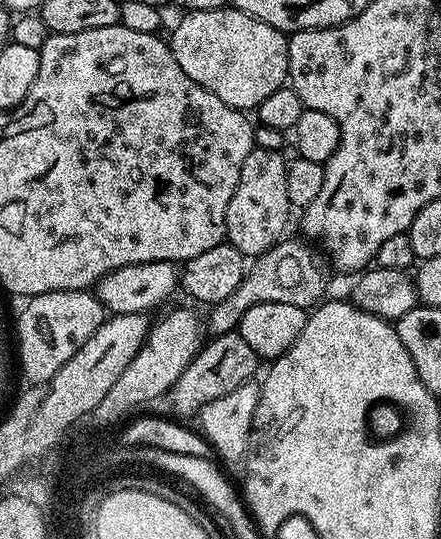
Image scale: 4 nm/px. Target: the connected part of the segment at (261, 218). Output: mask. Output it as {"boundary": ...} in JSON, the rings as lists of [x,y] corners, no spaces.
{"boundary":[[[255,148],[248,155],[248,159],[244,159],[244,167],[240,167],[240,183],[236,183],[236,191],[232,191],[232,203],[228,203],[228,215],[226,216],[226,241],[237,247],[242,256],[247,259],[259,257],[264,251],[268,251],[283,240],[286,224],[290,221],[290,213],[292,214],[292,206],[288,199],[288,175],[286,174],[287,158],[282,158],[283,154],[276,149],[260,149]]]}

